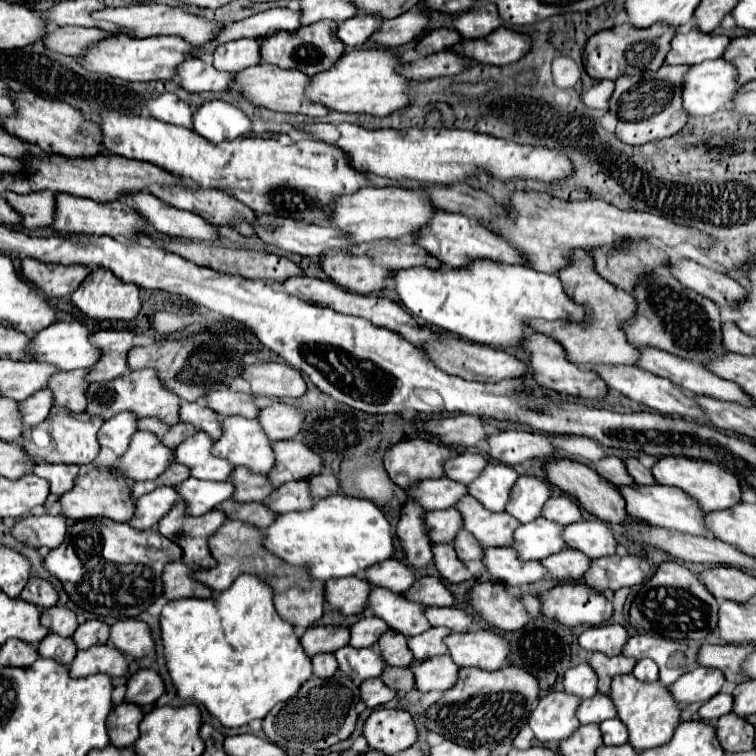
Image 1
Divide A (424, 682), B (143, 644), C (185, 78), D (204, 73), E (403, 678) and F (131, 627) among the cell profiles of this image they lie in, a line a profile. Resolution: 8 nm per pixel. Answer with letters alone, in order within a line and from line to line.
A
B F
C D
E

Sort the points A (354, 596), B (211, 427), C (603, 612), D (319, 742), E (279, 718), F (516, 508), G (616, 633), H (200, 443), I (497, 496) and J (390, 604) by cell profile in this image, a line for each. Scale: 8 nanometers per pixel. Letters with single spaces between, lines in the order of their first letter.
A
B
C
D E
F
G
H
I
J

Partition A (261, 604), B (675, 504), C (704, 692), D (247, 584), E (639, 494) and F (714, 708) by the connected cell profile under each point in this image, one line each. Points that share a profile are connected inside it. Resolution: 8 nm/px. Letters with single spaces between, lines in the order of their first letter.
A D
B E
C
F

